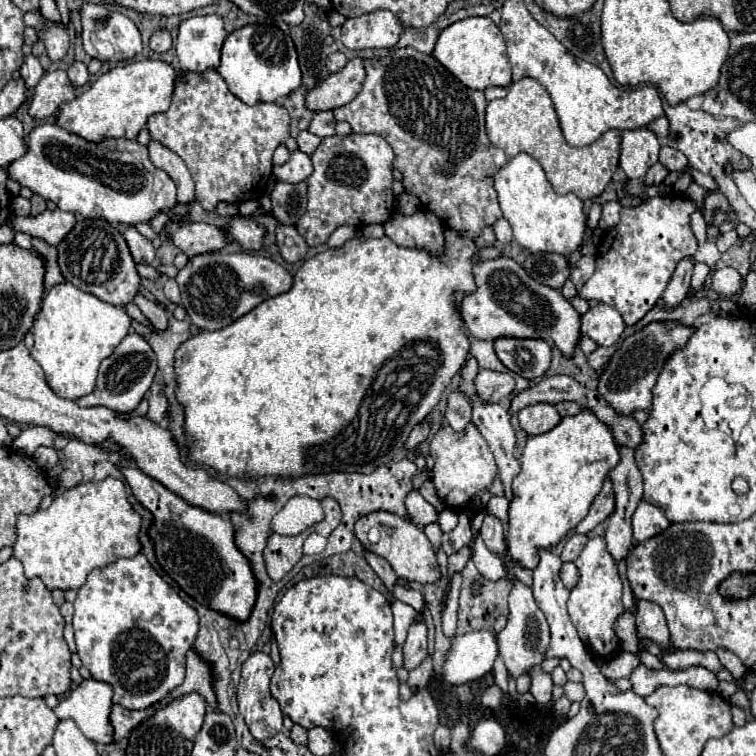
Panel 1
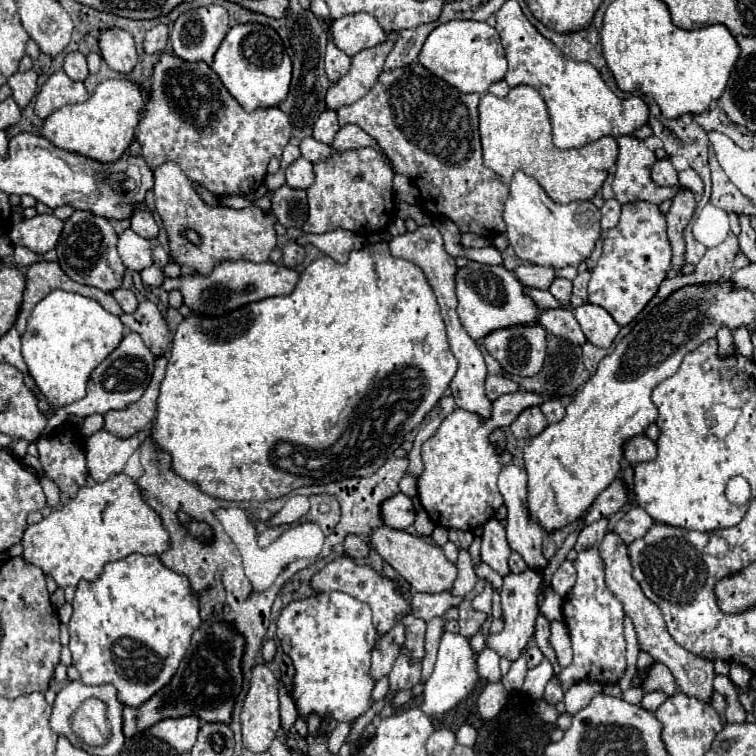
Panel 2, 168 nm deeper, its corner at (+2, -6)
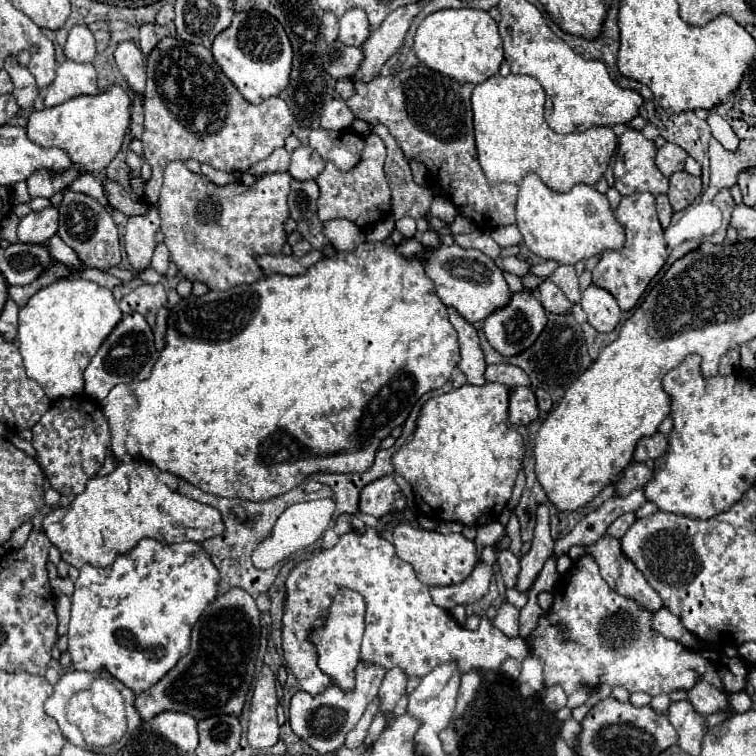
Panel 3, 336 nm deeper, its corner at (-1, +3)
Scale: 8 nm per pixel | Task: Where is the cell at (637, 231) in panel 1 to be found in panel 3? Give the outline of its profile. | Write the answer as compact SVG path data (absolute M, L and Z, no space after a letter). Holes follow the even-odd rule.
M633 193L621 199L619 207L615 209L615 219L621 223L625 231L625 243L621 249L611 249L601 253L601 261L593 269L593 285L609 291L621 311L629 311L637 305L639 297L651 283L651 279L659 273L659 269L667 261L667 241L657 219L655 197L651 193Z

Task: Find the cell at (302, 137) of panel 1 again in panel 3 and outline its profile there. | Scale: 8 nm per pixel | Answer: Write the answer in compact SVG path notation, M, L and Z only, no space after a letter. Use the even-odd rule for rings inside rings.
M315 129L309 135L309 147L313 147L325 161L333 161L341 171L349 171L357 163L365 147L365 139L347 129L345 131Z

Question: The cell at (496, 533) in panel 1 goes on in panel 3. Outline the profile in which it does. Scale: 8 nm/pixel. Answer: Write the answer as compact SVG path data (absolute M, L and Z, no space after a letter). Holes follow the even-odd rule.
M499 541L493 545L495 555L497 555L497 563L501 567L501 575L505 579L507 587L515 587L515 579L519 573L519 559L517 555L513 555L511 549L499 549Z

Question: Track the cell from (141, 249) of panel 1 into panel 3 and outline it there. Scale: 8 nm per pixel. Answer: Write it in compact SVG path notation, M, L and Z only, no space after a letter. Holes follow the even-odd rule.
M149 207L147 215L129 217L129 221L125 223L123 243L125 243L127 259L137 271L143 271L149 267L155 251L157 231L159 231L159 213L155 207Z

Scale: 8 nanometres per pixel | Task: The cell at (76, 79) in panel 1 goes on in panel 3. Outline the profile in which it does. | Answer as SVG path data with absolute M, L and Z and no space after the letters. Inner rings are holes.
M75 25L69 31L69 39L63 47L67 59L77 63L91 63L95 59L95 39L85 25Z

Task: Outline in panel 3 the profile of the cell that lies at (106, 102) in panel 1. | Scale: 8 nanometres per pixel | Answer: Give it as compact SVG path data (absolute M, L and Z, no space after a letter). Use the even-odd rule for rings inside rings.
M111 83L103 93L97 95L77 95L61 105L35 111L27 123L27 135L41 147L61 147L69 153L73 167L63 175L35 171L29 179L31 197L51 197L55 191L65 189L79 173L101 173L107 169L111 159L121 151L125 133L131 123L131 99L121 85Z

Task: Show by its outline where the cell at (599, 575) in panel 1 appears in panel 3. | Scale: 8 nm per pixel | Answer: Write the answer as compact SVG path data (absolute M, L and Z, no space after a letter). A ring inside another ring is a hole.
M583 555L579 561L573 563L573 567L561 577L561 585L555 585L553 589L553 607L543 619L539 621L539 627L527 637L527 645L531 653L539 655L545 661L545 685L561 685L567 695L571 695L581 683L587 683L589 687L597 685L623 685L629 693L645 691L651 697L663 693L671 693L673 689L689 689L697 681L699 675L707 679L711 685L725 693L741 691L745 687L745 675L749 673L751 665L745 663L739 657L727 657L723 653L715 651L685 651L685 647L679 641L667 639L663 635L655 635L651 631L651 615L643 607L639 607L633 599L621 597L615 593L599 575L599 565L593 559L593 555ZM561 625L567 627L567 631L557 635L561 631Z

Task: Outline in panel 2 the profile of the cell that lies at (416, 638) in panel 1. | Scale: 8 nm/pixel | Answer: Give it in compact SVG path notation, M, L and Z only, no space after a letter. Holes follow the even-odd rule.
M402 650L400 656L396 658L388 680L390 680L390 692L396 694L400 690L410 690L412 686L416 686L420 682L420 664L410 664L410 652Z

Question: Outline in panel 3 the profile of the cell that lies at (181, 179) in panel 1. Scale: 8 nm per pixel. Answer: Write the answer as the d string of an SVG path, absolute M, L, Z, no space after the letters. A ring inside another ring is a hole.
M171 161L165 167L165 181L159 197L161 231L165 235L165 245L171 253L171 261L189 281L201 281L213 291L225 291L235 285L259 281L263 275L255 263L255 255L279 255L285 243L283 223L289 217L289 181L289 173L269 173L259 177L253 187L245 187L243 183L217 187L205 175L191 173L183 161Z

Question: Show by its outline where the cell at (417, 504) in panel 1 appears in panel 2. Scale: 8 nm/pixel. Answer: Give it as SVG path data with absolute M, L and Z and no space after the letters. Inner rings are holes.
M398 492L398 496L390 496L386 504L382 504L382 520L386 526L396 530L406 530L414 522L414 506L408 496Z

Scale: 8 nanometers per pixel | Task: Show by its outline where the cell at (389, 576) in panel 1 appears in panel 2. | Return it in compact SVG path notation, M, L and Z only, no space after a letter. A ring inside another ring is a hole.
M346 536L342 546L344 546L344 552L352 558L364 558L364 556L368 556L368 550L370 550L368 542L362 540L360 536Z

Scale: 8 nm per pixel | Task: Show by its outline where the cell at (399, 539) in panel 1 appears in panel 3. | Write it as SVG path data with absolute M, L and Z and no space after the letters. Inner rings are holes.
M401 523L393 529L391 541L397 549L397 557L407 561L421 583L427 587L435 585L453 585L461 583L463 579L469 577L473 567L477 565L477 555L475 555L475 543L465 539L461 533L451 533L443 535L439 531L425 531L421 527L413 527L409 523Z

